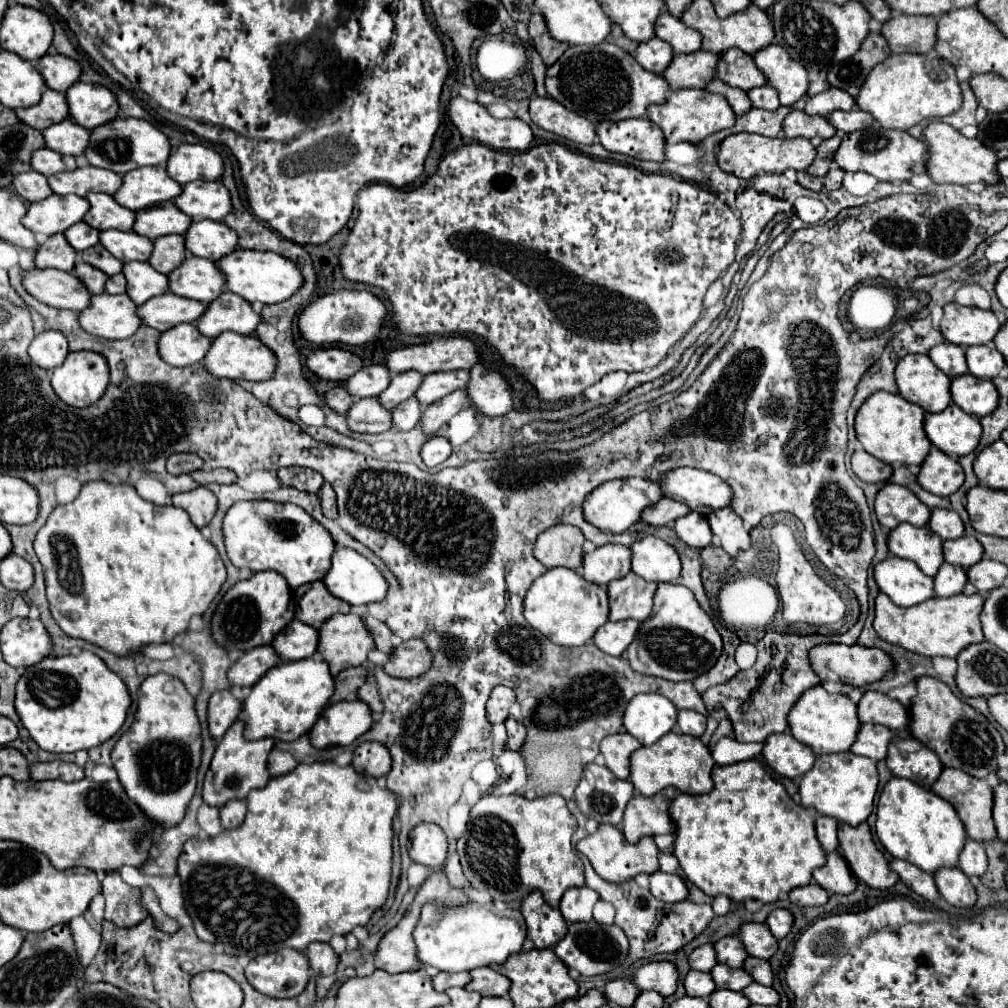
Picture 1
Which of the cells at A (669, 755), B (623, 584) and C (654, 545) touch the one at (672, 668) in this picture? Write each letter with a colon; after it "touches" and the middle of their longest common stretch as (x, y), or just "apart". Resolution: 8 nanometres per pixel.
A: apart
B: touches (653, 604)
C: touches (665, 582)

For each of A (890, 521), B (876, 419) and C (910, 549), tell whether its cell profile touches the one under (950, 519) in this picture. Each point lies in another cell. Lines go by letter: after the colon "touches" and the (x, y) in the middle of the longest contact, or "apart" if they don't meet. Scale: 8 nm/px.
A: touches (929, 517)
B: apart
C: touches (935, 533)

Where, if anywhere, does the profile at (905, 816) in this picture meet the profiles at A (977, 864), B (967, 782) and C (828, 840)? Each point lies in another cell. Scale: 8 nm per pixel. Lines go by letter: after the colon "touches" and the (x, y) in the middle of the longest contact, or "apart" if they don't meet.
A: touches (960, 852)
B: touches (954, 809)
C: apart

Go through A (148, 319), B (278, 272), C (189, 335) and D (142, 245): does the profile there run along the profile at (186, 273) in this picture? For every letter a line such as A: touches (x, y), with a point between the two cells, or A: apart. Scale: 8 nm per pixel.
A: touches (186, 297)
B: touches (222, 273)
C: apart
D: apart

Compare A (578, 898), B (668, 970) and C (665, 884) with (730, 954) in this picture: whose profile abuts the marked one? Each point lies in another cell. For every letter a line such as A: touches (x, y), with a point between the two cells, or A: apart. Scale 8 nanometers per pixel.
A: apart
B: apart
C: apart

